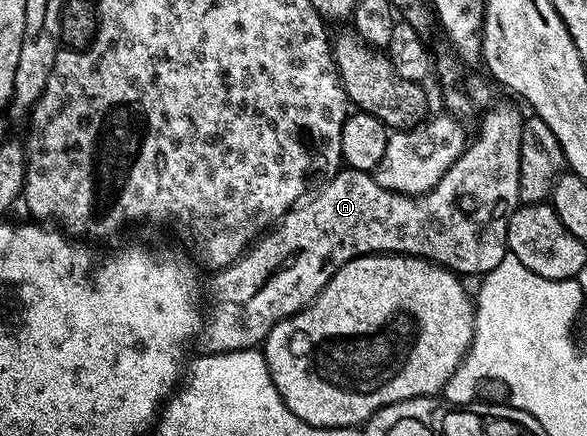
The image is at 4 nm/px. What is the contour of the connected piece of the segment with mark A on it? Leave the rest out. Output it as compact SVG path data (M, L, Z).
M497 103L485 110L479 121L481 131L477 138L474 141L472 138L471 144L455 159L454 165L439 179L437 186L417 196L385 190L372 172L342 168L312 196L290 209L279 224L270 228L252 248L242 253L234 265L228 265L216 274L217 294L213 302L207 305L203 317L199 334L200 352L208 355L258 348L271 327L306 309L320 295L322 287L356 257L367 257L374 253L423 257L444 265L458 275L484 275L499 267L509 253L507 231L511 215L521 203L519 179L524 120L524 114L521 115L513 105Z

